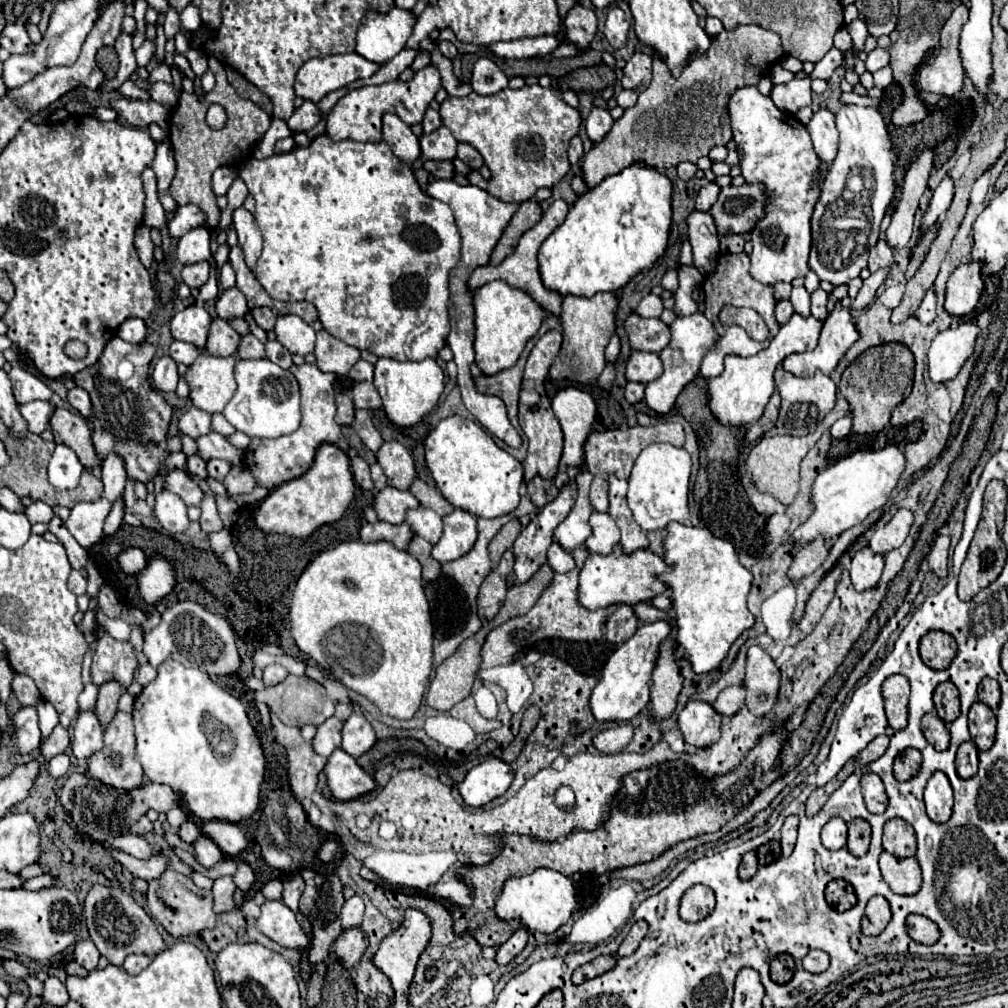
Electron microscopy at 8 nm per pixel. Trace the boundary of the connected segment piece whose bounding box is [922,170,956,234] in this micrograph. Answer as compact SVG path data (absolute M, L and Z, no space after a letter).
M952 170L944 176L944 180L936 186L934 194L932 194L932 200L930 200L930 206L928 210L924 212L922 216L922 234L928 232L936 222L938 218L950 208L952 204L952 198L954 198L954 176L952 176Z

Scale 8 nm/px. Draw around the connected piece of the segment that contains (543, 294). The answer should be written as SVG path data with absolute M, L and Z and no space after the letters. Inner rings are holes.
M554 200L554 202L550 204L550 208L544 212L544 216L540 218L540 222L538 222L534 228L530 228L528 232L522 234L522 238L520 238L520 242L518 242L518 246L516 246L516 250L514 250L512 256L508 256L508 258L506 258L504 262L500 262L498 266L480 266L480 268L476 268L476 270L470 274L470 280L468 280L468 284L466 284L468 290L476 290L476 288L480 288L480 286L484 286L484 284L488 284L488 282L492 282L492 280L502 280L502 282L506 282L506 284L512 286L512 288L520 288L520 290L528 292L548 314L558 316L558 314L560 314L562 296L544 288L544 284L542 284L542 280L540 280L540 270L538 270L536 254L538 254L542 242L564 222L566 214L568 214L568 204L566 204L564 200Z

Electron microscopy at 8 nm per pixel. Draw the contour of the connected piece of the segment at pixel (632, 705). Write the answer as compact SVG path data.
M662 620L652 624L640 624L636 634L626 640L604 664L602 678L592 690L590 710L598 722L628 722L650 702L650 676L656 662L658 644L670 634L670 626Z

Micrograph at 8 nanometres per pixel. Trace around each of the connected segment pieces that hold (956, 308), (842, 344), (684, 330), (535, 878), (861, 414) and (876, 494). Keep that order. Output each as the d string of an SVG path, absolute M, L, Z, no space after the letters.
M968 262L958 266L948 278L944 308L952 316L970 314L978 304L982 288L984 288L984 282L980 276L978 262Z
M836 302L834 310L822 324L818 346L812 352L790 354L782 366L786 372L794 376L814 376L814 370L822 374L830 374L846 350L860 338L856 326L850 320L850 312Z
M700 312L690 314L690 316L678 316L678 318L672 322L672 326L670 326L670 334L672 334L672 338L670 338L668 346L658 354L660 360L662 360L662 364L664 364L664 374L662 374L660 378L656 378L656 380L652 380L652 382L646 384L646 396L644 396L646 404L648 404L654 412L658 412L658 414L666 414L666 412L674 406L674 402L676 402L678 394L682 392L682 388L684 388L688 382L692 382L694 376L698 374L702 356L704 356L704 354L714 346L714 342L718 340L712 322L710 322L704 314L700 314Z
M540 868L528 876L510 878L504 884L500 898L496 900L496 914L500 918L520 918L528 930L538 930L544 934L556 932L572 916L574 910L576 890L572 880L550 868Z
M880 344L860 354L842 374L838 384L842 396L850 404L852 432L872 434L880 432L890 422L892 410L908 396L914 380L914 356L904 344Z
M886 446L882 450L868 450L868 452L856 452L848 458L838 460L836 464L828 466L824 472L820 472L812 484L812 504L814 512L810 518L800 524L794 534L790 536L790 542L808 544L816 538L834 540L844 530L860 524L870 512L876 508L882 508L894 490L900 474L904 472L904 452L896 446Z

